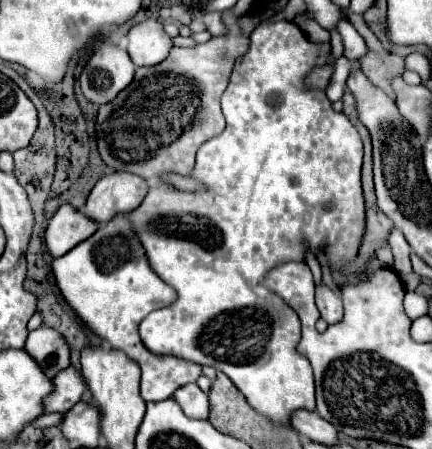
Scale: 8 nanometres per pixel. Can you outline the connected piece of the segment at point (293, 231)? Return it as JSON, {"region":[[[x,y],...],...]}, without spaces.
{"region":[[[291,21],[259,23],[255,27],[255,31],[251,33],[251,45],[249,45],[247,53],[235,61],[229,85],[221,97],[221,109],[223,109],[227,127],[219,137],[213,137],[211,141],[203,143],[197,151],[197,161],[195,161],[195,167],[189,177],[197,179],[203,185],[203,189],[201,191],[181,191],[181,189],[175,189],[169,181],[159,179],[149,185],[149,191],[147,191],[147,197],[143,199],[143,203],[135,211],[129,213],[129,221],[133,225],[133,231],[135,231],[141,247],[145,249],[145,255],[147,255],[151,269],[167,285],[171,285],[177,293],[177,299],[171,305],[151,311],[141,321],[139,337],[143,341],[143,345],[153,355],[173,355],[173,357],[179,357],[179,359],[185,359],[185,361],[191,361],[197,365],[211,365],[211,367],[223,371],[235,383],[235,387],[245,395],[247,403],[259,415],[263,415],[265,419],[269,419],[273,425],[279,425],[279,427],[287,427],[291,421],[291,415],[299,409],[315,411],[315,385],[313,385],[313,371],[311,371],[309,361],[295,351],[295,345],[299,341],[299,329],[301,329],[295,311],[289,309],[279,297],[265,293],[265,289],[259,287],[259,281],[275,265],[281,265],[287,261],[303,261],[303,245],[301,245],[303,239],[309,241],[313,253],[317,253],[319,247],[325,243],[327,255],[337,255],[339,265],[347,259],[353,259],[357,253],[361,235],[363,235],[363,227],[365,227],[365,205],[363,205],[363,193],[361,193],[361,159],[363,159],[361,137],[343,113],[335,113],[331,109],[331,101],[325,97],[325,93],[311,93],[311,89],[303,89],[303,77],[307,75],[307,69],[311,69],[311,65],[315,65],[315,61],[319,61],[319,57],[323,57],[323,53],[329,53],[329,49],[331,49],[329,43],[327,45],[311,43],[301,33],[301,29],[295,27],[295,23],[291,23]]]}

